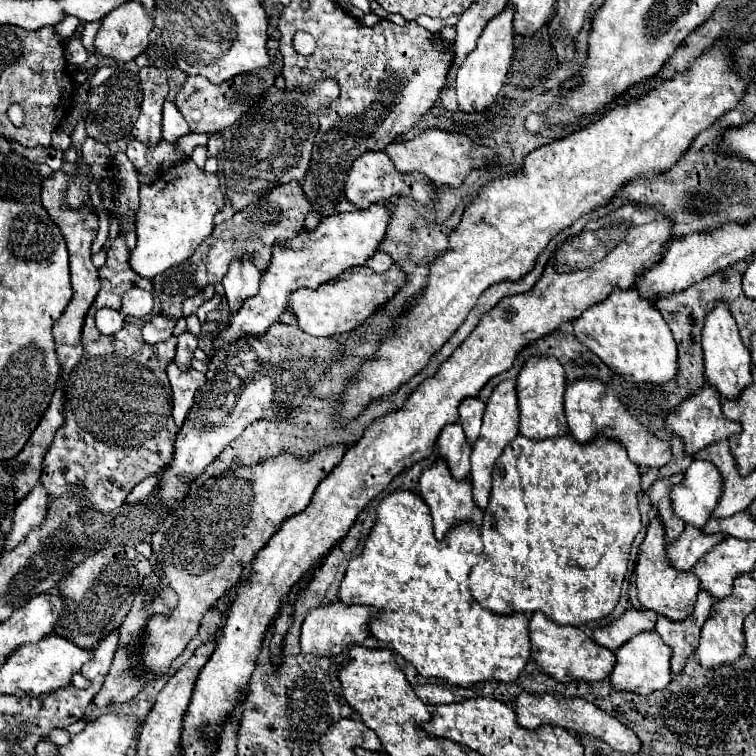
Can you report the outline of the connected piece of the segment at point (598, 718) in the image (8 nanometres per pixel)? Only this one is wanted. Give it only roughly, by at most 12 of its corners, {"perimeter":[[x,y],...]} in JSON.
{"perimeter":[[530,694],[512,706],[518,724],[562,726],[636,754],[630,728],[588,700]]}

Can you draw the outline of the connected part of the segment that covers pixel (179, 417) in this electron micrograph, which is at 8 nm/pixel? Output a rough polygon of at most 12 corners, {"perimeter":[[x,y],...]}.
{"perimeter":[[168,364],[174,394],[174,422],[180,426],[204,374]]}

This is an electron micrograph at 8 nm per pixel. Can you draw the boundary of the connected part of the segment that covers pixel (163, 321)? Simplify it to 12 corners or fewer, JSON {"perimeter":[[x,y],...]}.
{"perimeter":[[154,316],[142,326],[148,344],[168,340],[174,324],[166,316]]}

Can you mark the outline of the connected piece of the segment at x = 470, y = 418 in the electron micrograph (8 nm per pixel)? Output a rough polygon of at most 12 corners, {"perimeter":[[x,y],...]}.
{"perimeter":[[464,398],[458,408],[470,444],[478,438],[486,404]]}

